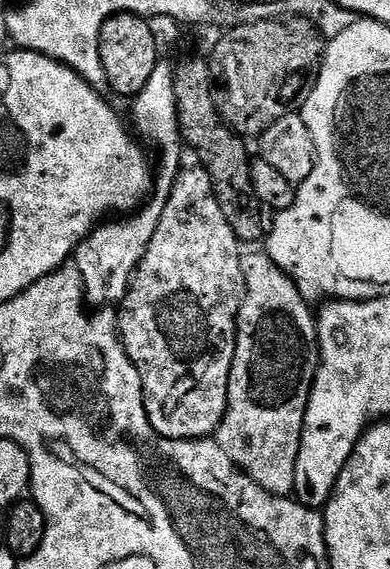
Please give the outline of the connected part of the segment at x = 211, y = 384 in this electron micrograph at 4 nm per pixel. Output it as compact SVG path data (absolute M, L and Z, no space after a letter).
M193 165L193 168L191 168L190 171L188 171L188 169L182 170L180 174L178 174L176 183L173 185L173 192L169 194L167 209L163 209L163 218L159 220L159 229L155 229L155 237L151 237L151 245L147 245L147 253L143 257L143 261L137 267L136 275L133 276L133 286L130 287L129 292L126 293L125 300L119 305L119 338L125 351L129 355L129 360L137 366L137 372L139 373L141 384L145 390L145 408L147 409L149 424L153 426L164 439L204 439L212 436L223 421L225 410L229 404L229 374L231 373L231 365L233 364L233 358L235 357L235 345L237 344L237 318L239 317L241 302L245 296L245 278L243 277L243 265L241 264L242 254L242 244L235 237L231 225L227 225L227 217L223 217L223 209L219 209L219 201L215 197L215 189L211 185L211 177L205 172L205 168L200 165Z

